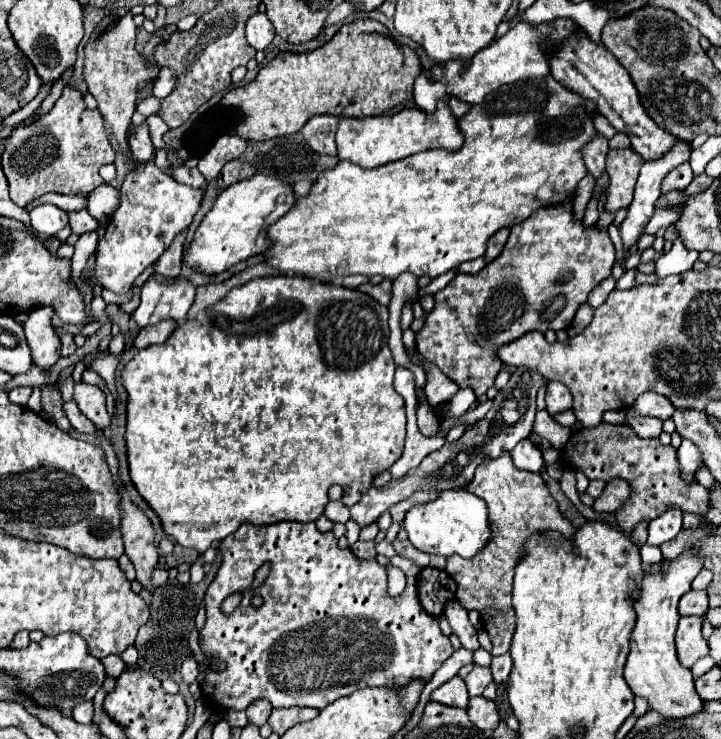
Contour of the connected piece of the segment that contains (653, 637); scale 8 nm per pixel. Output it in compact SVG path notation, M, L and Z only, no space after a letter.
M686 552L684 556L678 556L676 560L664 564L664 570L660 574L652 576L646 572L642 580L642 592L636 602L638 618L632 634L628 662L624 668L624 678L636 696L648 700L650 710L656 710L666 718L686 718L694 716L696 712L704 712L704 702L694 688L694 676L688 668L682 668L676 658L674 646L674 632L680 618L678 600L690 590L690 584L700 568L702 558L698 558L698 554Z

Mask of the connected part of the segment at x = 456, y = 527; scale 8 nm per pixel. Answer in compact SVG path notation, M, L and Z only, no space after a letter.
M442 490L436 500L412 506L404 518L404 530L408 532L408 540L422 552L452 556L460 554L462 558L472 558L478 554L488 538L488 508L482 498L466 492L466 490Z

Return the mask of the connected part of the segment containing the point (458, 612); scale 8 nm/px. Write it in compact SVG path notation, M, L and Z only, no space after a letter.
M452 598L452 600L446 602L444 616L448 618L448 622L452 626L452 632L460 638L464 648L468 648L468 650L480 648L478 636L476 636L476 628L472 626L472 622L468 618L468 610L462 608L462 602L458 598Z

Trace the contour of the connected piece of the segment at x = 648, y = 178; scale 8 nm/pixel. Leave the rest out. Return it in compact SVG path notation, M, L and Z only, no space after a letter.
M680 142L680 144L676 144L666 156L662 156L662 158L658 158L658 160L646 160L644 164L642 164L642 170L640 170L640 176L638 176L638 182L636 182L636 190L634 190L634 200L632 200L632 204L630 204L630 208L628 208L628 216L624 218L624 222L620 224L620 236L622 236L622 244L624 244L624 254L622 254L622 258L618 258L616 262L614 262L614 268L612 268L612 278L614 280L620 280L622 276L624 276L624 272L626 272L626 260L628 260L628 256L630 256L630 248L634 246L634 244L638 244L638 238L644 234L644 228L646 228L646 224L648 224L648 220L652 218L652 214L654 214L654 204L656 204L656 200L658 200L658 196L660 196L660 182L662 182L662 178L672 170L672 168L676 168L678 164L682 164L682 162L686 162L690 158L690 146L684 142Z

